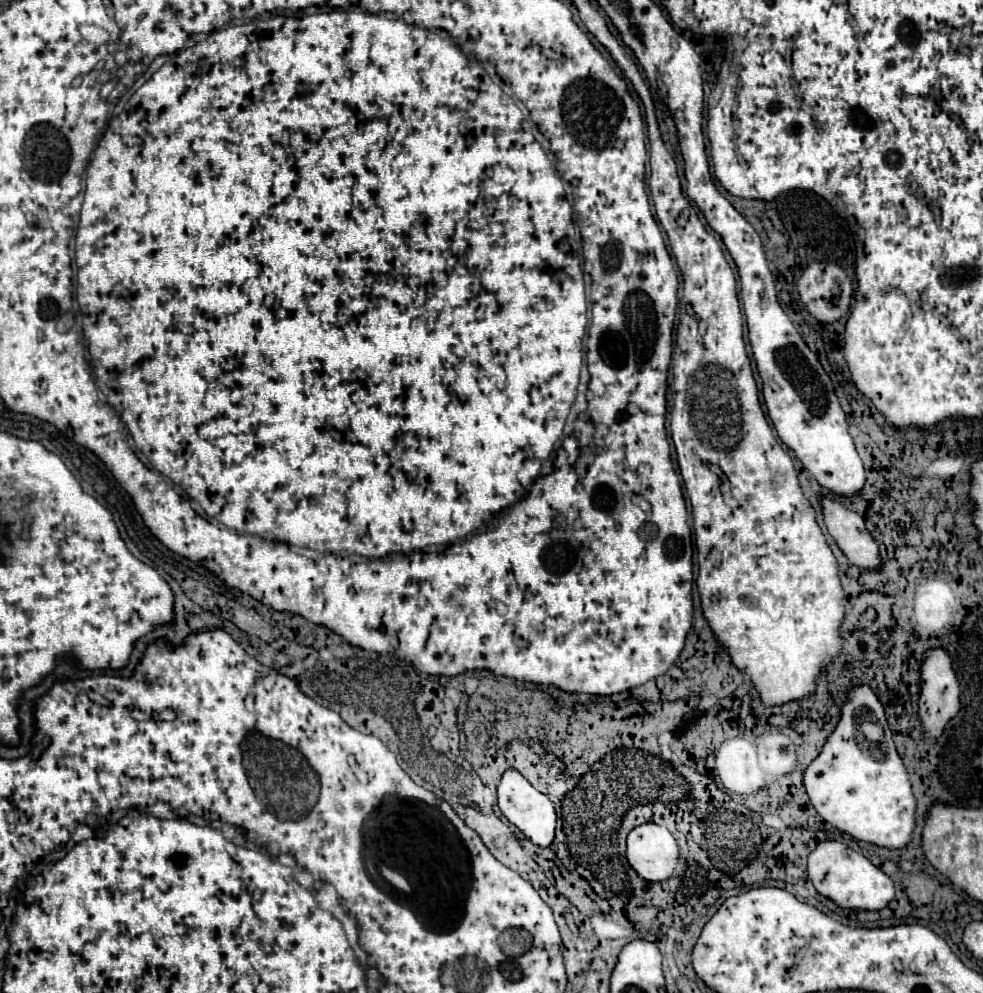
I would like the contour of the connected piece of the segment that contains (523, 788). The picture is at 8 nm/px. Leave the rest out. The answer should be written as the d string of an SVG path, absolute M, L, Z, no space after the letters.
M508 769L497 786L497 798L501 814L513 826L517 826L533 844L537 844L541 848L547 848L547 846L553 844L553 838L555 838L555 808L553 808L553 802L545 794L535 790L523 775L517 774L516 770Z

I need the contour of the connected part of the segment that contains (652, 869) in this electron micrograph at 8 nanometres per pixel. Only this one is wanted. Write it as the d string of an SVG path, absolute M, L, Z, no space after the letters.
M655 822L633 828L627 836L627 860L649 882L667 880L679 858L679 846L665 826Z

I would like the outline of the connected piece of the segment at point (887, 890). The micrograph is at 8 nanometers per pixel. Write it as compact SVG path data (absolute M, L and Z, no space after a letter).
M823 840L817 844L817 848L809 854L807 874L817 892L831 898L841 908L881 910L895 896L893 880L881 868L871 864L871 860L865 858L861 852L855 852L839 840Z

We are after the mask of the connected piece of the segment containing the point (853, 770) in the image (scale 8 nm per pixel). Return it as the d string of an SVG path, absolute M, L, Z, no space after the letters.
M857 684L849 688L847 698L841 706L839 722L835 730L827 736L821 754L807 766L803 784L821 818L831 826L839 828L841 832L847 832L857 840L885 848L907 846L909 832L915 828L915 798L911 792L907 770L895 750L883 704L871 686Z

